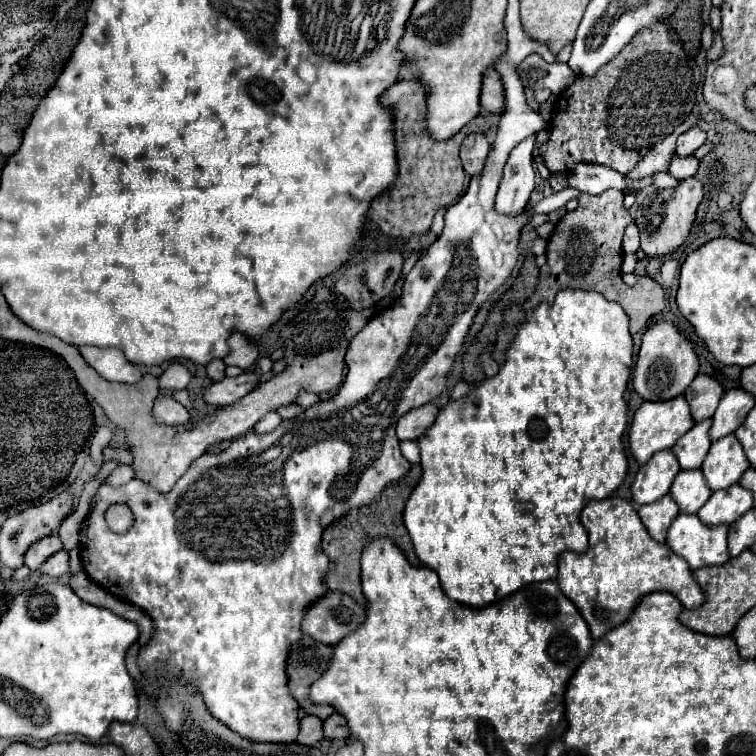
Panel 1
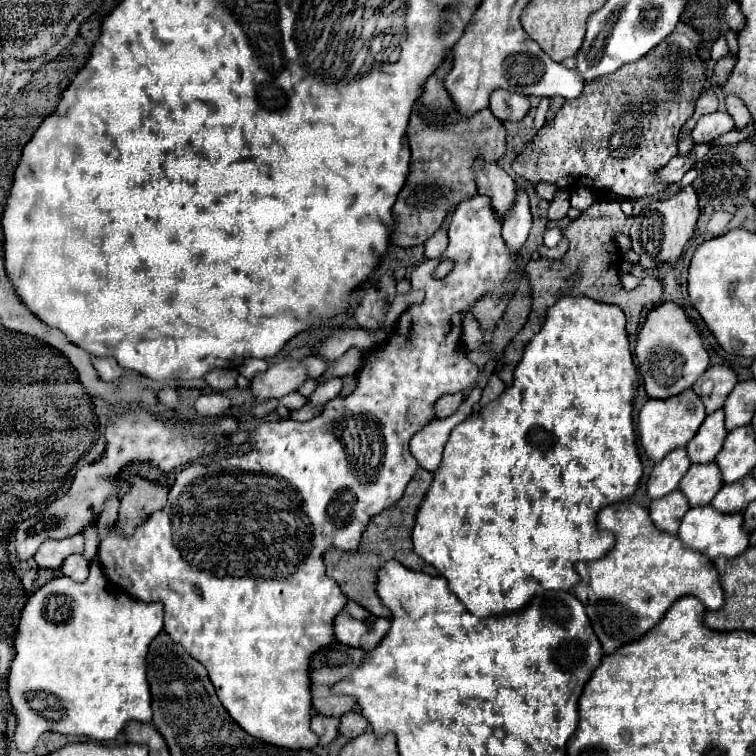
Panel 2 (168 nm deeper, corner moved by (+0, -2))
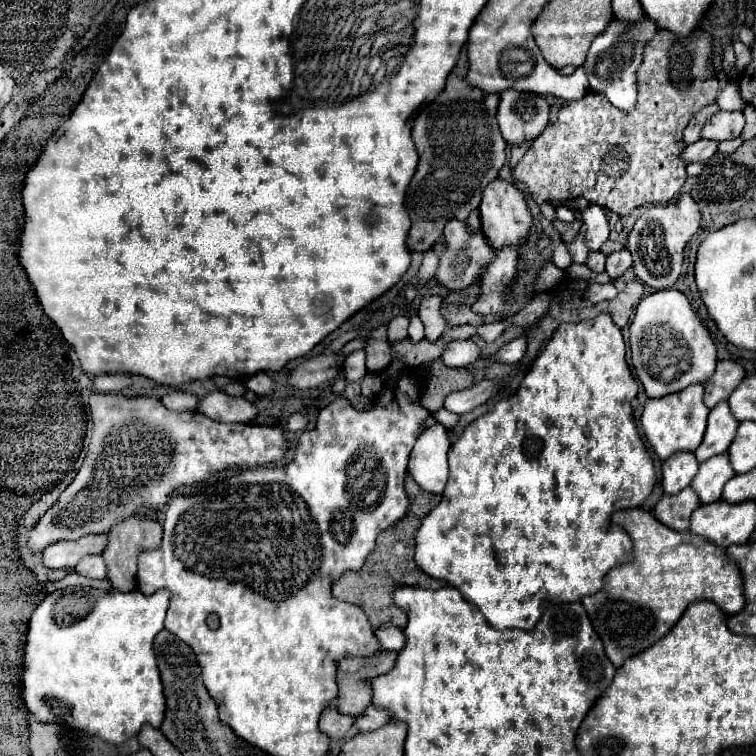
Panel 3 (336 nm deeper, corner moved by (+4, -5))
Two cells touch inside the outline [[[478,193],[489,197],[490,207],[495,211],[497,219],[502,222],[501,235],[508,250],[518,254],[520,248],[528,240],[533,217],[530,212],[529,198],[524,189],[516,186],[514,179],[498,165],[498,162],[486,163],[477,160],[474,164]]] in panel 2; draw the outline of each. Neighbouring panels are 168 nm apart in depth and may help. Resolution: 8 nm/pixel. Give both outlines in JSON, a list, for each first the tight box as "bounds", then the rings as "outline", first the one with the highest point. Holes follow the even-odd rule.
[{"bounds":[474,160,517,222],"outline":[[[477,160],[474,164],[478,193],[489,197],[490,207],[500,222],[516,201],[517,186],[514,179],[498,165]]]},{"bounds":[501,187,532,254],"outline":[[[518,187],[516,201],[505,216],[501,229],[502,239],[512,254],[518,254],[528,240],[532,222],[528,195]]]}]

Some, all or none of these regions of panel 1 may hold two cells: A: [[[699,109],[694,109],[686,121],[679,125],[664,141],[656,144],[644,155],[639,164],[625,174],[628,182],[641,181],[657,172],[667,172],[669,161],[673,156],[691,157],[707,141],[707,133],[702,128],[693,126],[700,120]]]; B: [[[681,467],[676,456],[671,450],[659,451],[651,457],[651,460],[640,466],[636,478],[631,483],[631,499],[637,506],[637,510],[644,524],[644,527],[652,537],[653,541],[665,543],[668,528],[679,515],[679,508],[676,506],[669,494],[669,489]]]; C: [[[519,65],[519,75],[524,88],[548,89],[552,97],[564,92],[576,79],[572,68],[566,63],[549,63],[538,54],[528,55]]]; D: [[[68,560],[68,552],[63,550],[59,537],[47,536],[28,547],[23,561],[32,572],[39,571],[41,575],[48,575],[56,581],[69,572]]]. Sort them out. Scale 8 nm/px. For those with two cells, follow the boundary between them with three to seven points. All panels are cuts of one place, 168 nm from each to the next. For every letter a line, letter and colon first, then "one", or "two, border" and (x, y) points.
A: two, border (693, 126), (689, 127), (676, 139), (675, 154)
B: two, border (668, 494), (664, 494), (657, 500), (648, 504), (641, 504), (638, 507)
C: one
D: two, border (62, 550), (54, 552), (38, 570)

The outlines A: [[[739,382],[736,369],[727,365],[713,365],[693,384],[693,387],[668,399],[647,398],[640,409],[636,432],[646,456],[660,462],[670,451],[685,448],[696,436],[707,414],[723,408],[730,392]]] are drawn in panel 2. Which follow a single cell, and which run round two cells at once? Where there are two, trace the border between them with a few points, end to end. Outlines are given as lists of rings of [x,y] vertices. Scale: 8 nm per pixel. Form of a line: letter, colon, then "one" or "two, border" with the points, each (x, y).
A: two, border (691, 388), (701, 401), (707, 413)

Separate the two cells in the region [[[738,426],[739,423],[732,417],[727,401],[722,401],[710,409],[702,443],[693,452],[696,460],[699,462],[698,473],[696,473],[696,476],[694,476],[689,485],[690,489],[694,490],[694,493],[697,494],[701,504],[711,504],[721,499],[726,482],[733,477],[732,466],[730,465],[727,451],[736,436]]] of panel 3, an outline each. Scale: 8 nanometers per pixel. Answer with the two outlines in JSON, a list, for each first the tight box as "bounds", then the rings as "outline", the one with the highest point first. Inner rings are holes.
[{"bounds":[693,401,739,463],"outline":[[[722,401],[710,409],[702,443],[693,452],[696,460],[702,463],[712,456],[727,453],[738,426],[739,423],[732,417],[727,401]]]},{"bounds":[689,453,732,504],"outline":[[[727,453],[720,454],[699,463],[698,473],[689,487],[697,494],[701,504],[711,504],[721,499],[723,488],[732,477],[732,466]]]}]

